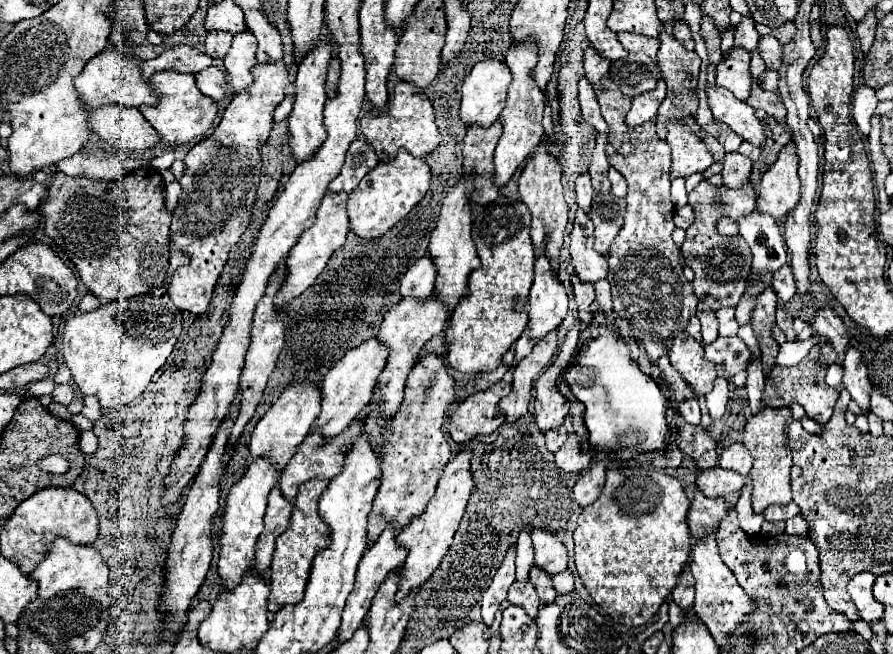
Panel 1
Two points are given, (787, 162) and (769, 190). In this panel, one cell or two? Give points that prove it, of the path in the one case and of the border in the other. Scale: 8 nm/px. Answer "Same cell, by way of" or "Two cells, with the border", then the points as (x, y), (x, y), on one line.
Same cell, by way of (773, 191)

